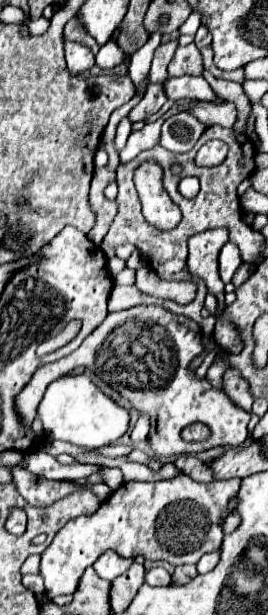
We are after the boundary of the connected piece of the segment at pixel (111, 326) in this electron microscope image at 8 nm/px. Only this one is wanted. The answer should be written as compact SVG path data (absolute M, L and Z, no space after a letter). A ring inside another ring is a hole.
M136 306L122 312L112 312L106 320L82 342L82 346L60 362L52 362L36 370L30 384L16 396L16 408L26 424L32 424L38 402L46 386L70 370L84 366L110 384L122 398L130 400L138 412L150 416L150 446L156 456L204 452L214 446L242 446L248 438L250 412L238 408L224 390L212 388L206 378L198 378L190 370L190 362L204 352L200 326L172 314L160 306ZM194 422L210 428L210 438L202 442L184 442L182 430Z

